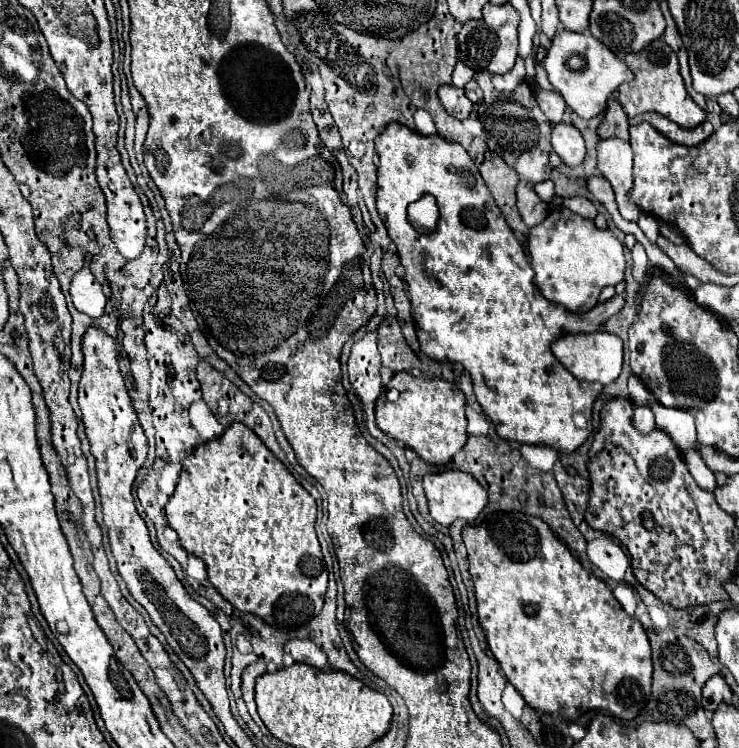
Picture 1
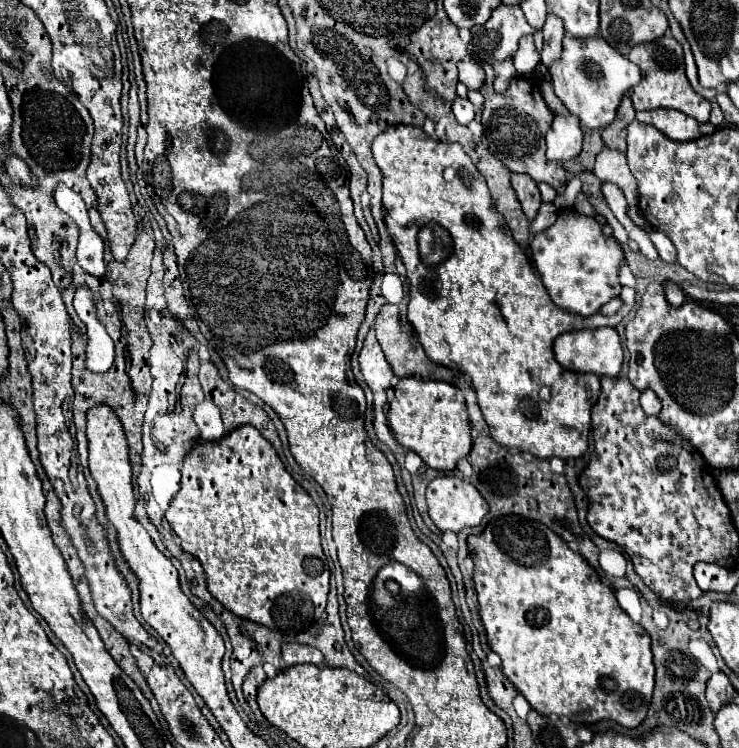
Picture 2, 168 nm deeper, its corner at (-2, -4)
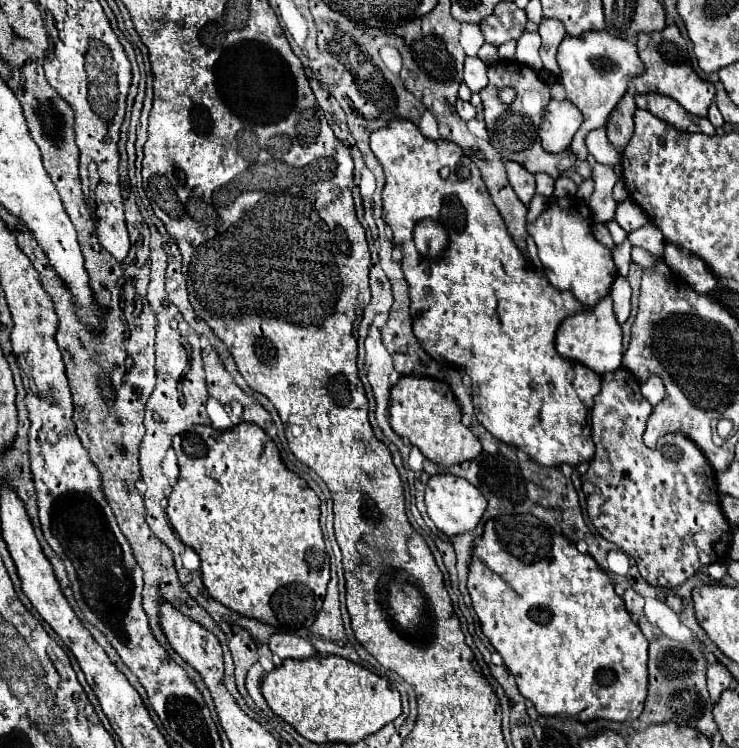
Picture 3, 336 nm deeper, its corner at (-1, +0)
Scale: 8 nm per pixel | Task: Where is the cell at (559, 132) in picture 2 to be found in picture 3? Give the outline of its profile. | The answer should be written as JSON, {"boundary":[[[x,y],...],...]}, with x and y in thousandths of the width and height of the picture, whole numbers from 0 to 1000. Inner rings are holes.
{"boundary":[[[744,132],[728,175],[736,202],[742,205],[766,202],[785,167],[788,167],[788,151],[774,135]]]}

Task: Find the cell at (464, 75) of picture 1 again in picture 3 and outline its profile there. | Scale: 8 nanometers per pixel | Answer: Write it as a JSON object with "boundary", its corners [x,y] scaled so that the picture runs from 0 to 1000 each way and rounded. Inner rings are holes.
{"boundary":[[[631,76],[631,90],[628,90],[628,111],[633,114],[633,119],[639,124],[652,122],[660,114],[660,103],[658,103],[660,87],[647,79],[647,76]]]}

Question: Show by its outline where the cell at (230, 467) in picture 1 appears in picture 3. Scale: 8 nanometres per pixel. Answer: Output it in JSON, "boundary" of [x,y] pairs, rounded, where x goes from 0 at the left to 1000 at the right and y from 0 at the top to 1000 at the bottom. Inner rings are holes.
{"boundary":[[[322,566],[309,576],[292,576],[292,574],[281,571],[281,568],[265,568],[260,574],[238,582],[235,590],[233,590],[233,598],[235,598],[238,611],[241,611],[244,638],[241,638],[241,646],[235,648],[235,654],[233,654],[230,664],[227,664],[225,683],[227,683],[233,705],[241,710],[246,723],[271,742],[273,777],[276,777],[276,785],[281,787],[281,793],[292,803],[298,803],[300,809],[311,811],[314,817],[319,817],[319,820],[325,820],[330,825],[341,825],[341,828],[349,828],[355,833],[363,833],[371,841],[384,844],[384,846],[398,846],[398,844],[403,844],[409,838],[411,841],[422,838],[425,828],[430,825],[430,817],[436,814],[436,803],[438,803],[438,795],[441,795],[441,782],[447,777],[447,755],[444,755],[444,747],[441,747],[436,707],[433,707],[433,699],[430,699],[430,694],[433,694],[433,667],[430,667],[430,662],[417,651],[417,646],[411,640],[406,640],[403,635],[398,635],[395,630],[390,630],[384,624],[371,590],[352,571],[344,571],[338,566]]]}

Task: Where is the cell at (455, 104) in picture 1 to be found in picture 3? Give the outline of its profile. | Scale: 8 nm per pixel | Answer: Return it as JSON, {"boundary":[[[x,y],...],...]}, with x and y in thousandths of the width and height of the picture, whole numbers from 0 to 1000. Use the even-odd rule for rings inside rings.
{"boundary":[[[625,132],[617,135],[617,148],[620,148],[620,154],[622,154],[628,162],[636,162],[636,159],[644,156],[644,146],[639,143],[639,138],[625,135]]]}

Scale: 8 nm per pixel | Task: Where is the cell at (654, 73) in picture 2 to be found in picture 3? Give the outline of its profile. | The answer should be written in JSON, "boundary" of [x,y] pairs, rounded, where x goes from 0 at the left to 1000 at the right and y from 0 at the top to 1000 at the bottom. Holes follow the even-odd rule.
{"boundary":[[[901,33],[901,39],[888,41],[888,44],[863,47],[863,71],[874,87],[874,95],[855,108],[863,124],[904,127],[904,130],[915,132],[931,151],[945,154],[945,156],[955,156],[958,143],[966,135],[969,119],[966,119],[966,111],[947,106],[942,100],[942,95],[936,92],[928,52],[923,49],[923,44],[915,33]]]}

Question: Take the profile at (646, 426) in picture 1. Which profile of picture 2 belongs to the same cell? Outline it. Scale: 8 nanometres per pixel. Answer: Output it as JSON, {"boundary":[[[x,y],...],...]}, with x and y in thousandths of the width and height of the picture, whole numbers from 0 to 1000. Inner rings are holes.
{"boundary":[[[870,523],[870,525],[867,525],[867,544],[870,544],[873,555],[886,557],[886,555],[894,549],[892,531],[889,531],[884,523]]]}

